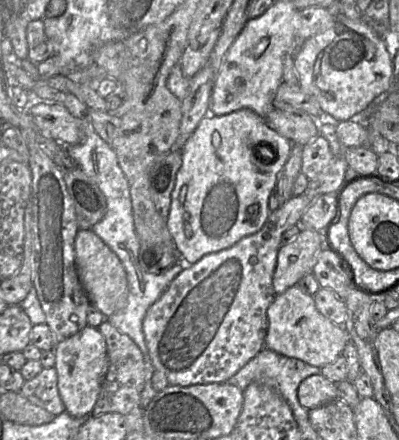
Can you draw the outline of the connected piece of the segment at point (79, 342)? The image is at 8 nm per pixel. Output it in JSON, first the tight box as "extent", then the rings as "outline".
{"extent":[54,325,109,418],"outline":[[[87,325],[73,336],[56,343],[54,352],[57,386],[65,411],[75,418],[90,416],[109,366],[103,334],[98,328]]]}

